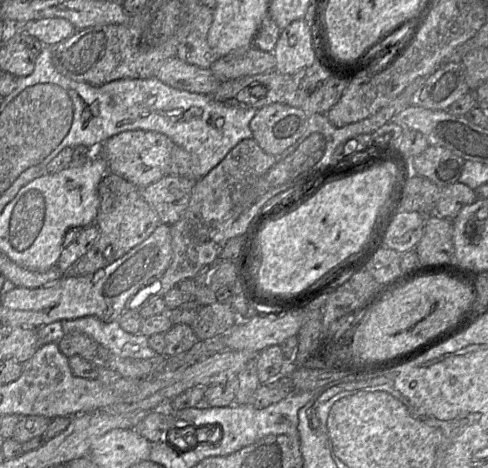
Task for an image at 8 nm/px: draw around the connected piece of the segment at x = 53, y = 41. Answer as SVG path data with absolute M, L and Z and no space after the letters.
M44 18L20 24L20 30L36 37L44 46L55 46L72 36L77 29L64 18Z

